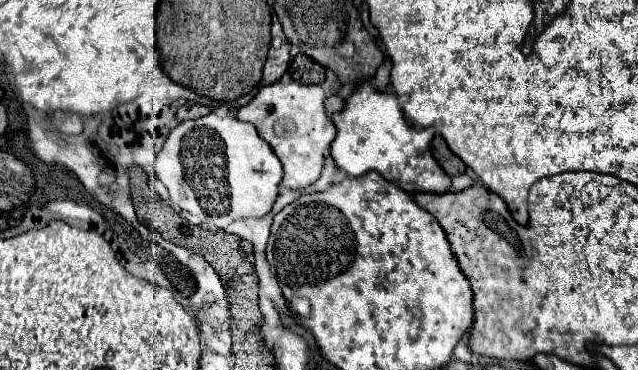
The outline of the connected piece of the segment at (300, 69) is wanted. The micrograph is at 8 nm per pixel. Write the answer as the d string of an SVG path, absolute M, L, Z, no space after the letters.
M302 53L292 57L288 73L292 75L294 81L298 81L302 85L324 83L324 79L326 79L326 69L320 63L316 63L314 59L310 59L308 55L302 55Z

